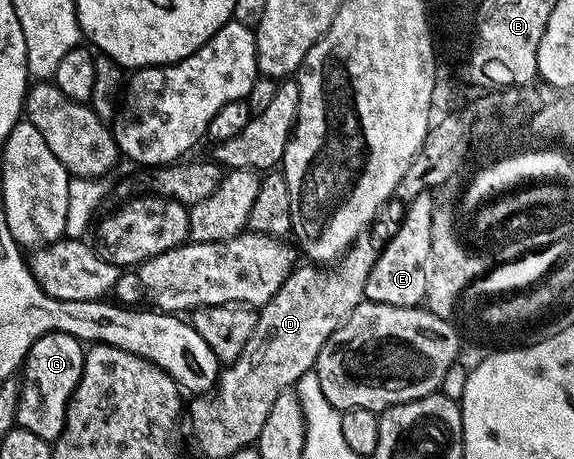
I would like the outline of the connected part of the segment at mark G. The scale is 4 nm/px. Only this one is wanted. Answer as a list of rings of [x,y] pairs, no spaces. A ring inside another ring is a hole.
[[[47,332],[36,339],[22,365],[22,383],[16,415],[19,427],[30,430],[30,434],[38,434],[38,438],[49,442],[55,442],[60,437],[68,403],[82,378],[85,351],[82,341],[65,332]]]

